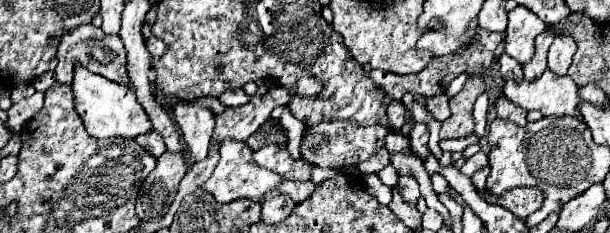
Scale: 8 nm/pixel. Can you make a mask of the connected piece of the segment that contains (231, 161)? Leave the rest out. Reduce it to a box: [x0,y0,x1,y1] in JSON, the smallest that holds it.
[202,140,314,204]

